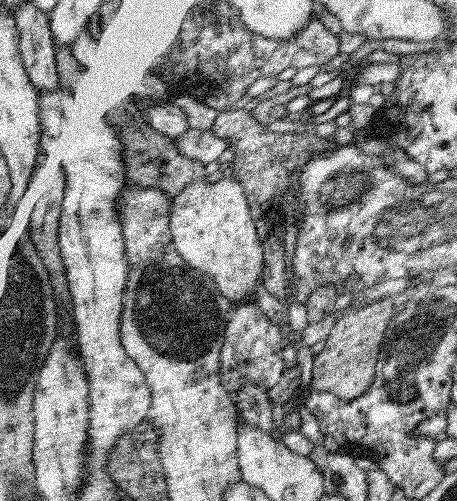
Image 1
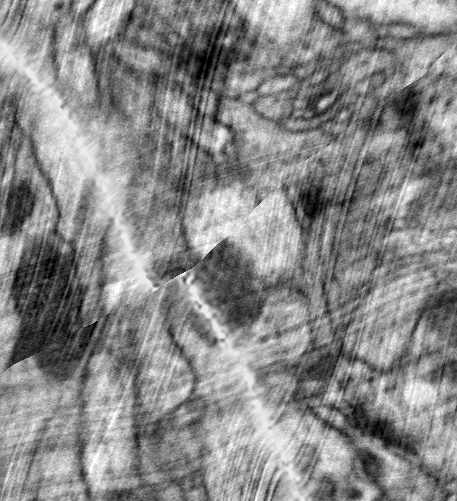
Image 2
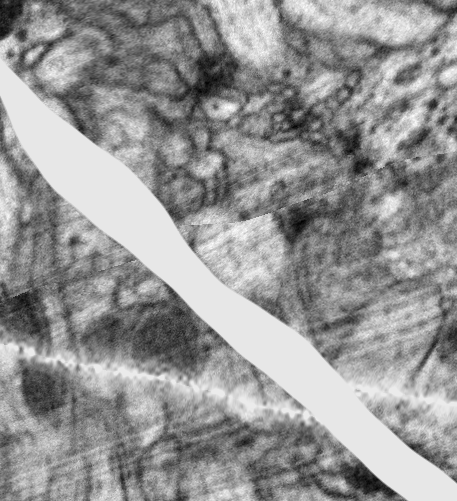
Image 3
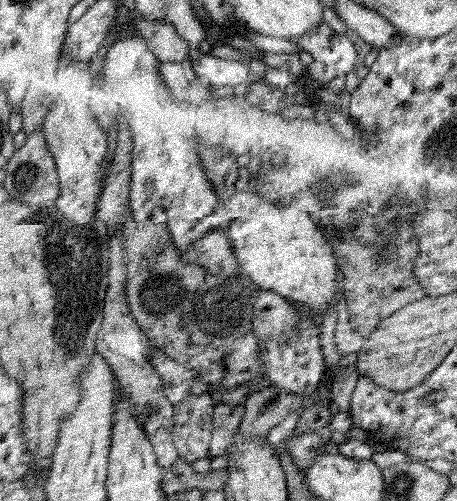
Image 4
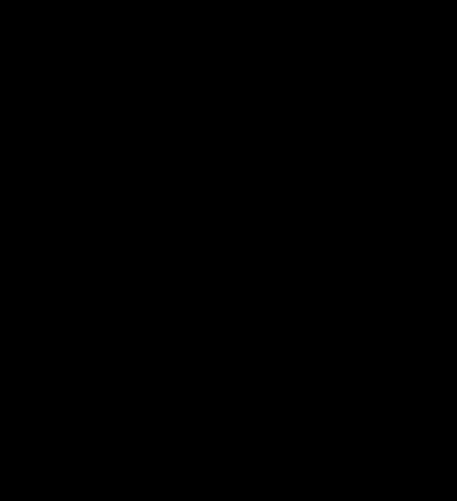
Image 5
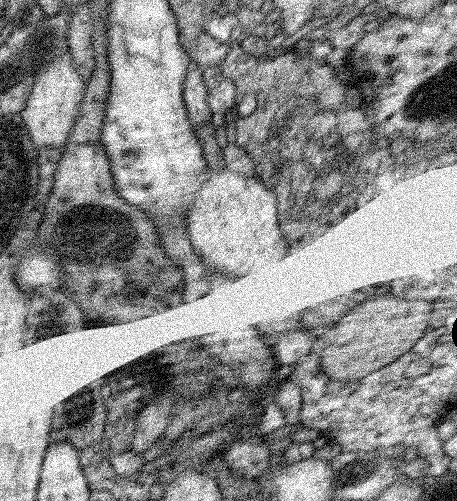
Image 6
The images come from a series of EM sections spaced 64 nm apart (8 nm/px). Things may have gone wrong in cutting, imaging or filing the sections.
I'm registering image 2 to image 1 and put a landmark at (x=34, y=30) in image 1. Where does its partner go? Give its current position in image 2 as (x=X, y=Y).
(x=71, y=30)

